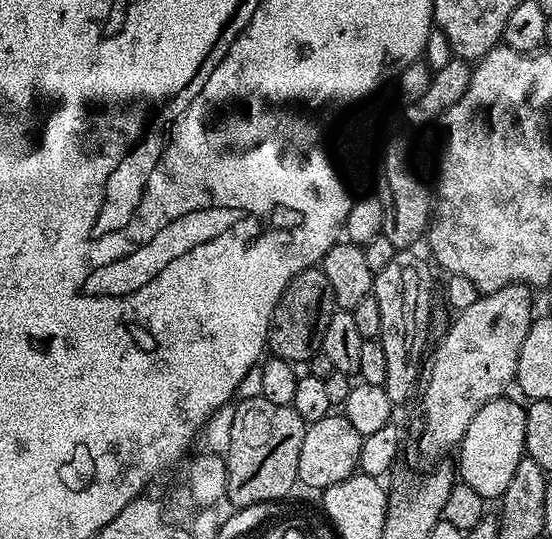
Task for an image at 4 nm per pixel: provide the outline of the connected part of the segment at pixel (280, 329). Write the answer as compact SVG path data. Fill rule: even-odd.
M315 266L296 274L284 290L270 323L268 348L275 357L289 362L310 361L316 353L321 352L324 342L324 330L332 322L336 310L332 285L323 274L321 267Z

